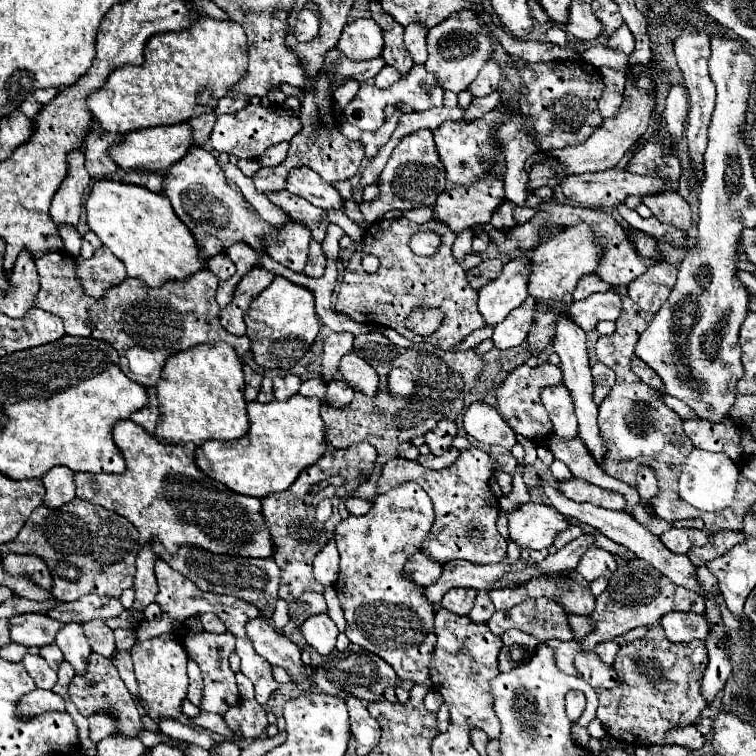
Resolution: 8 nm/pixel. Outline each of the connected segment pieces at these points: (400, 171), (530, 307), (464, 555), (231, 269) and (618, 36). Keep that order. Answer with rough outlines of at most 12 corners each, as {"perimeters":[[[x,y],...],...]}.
{"perimeters":[[[433,132],[407,134],[379,176],[367,224],[447,188]],[[527,298],[499,326],[493,342],[519,346],[531,328],[535,298]],[[477,446],[443,470],[395,458],[377,494],[409,480],[435,524],[421,552],[441,564],[505,560],[495,466]],[[217,254],[207,266],[221,280],[235,274],[235,264],[227,254]],[[623,24],[607,42],[611,50],[631,54],[635,40]]]}

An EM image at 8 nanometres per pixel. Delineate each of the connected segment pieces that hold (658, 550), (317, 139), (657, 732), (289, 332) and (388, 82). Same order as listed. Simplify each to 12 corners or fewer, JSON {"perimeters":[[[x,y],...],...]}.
{"perimeters":[[[537,478],[561,514],[593,526],[657,568],[705,596],[687,556],[673,554],[627,512],[571,502]],[[327,72],[303,90],[303,128],[287,158],[253,176],[265,196],[283,190],[293,168],[327,182],[353,178],[363,144],[339,130]],[[661,626],[621,646],[597,718],[629,746],[663,746],[707,706],[705,642]],[[277,276],[245,316],[255,362],[291,368],[319,334],[315,296]],[[385,64],[375,86],[389,88],[401,78],[399,70]]]}

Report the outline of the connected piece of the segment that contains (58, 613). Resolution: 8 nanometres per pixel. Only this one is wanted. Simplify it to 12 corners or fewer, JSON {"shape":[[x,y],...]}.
{"shape":[[95,594],[59,602],[45,614],[57,622],[113,618],[119,598]]}

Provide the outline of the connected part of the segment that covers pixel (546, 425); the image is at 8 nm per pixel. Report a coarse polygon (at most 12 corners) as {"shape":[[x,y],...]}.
{"shape":[[521,364],[495,390],[499,414],[529,440],[551,434],[543,386],[561,382],[553,364]]}

